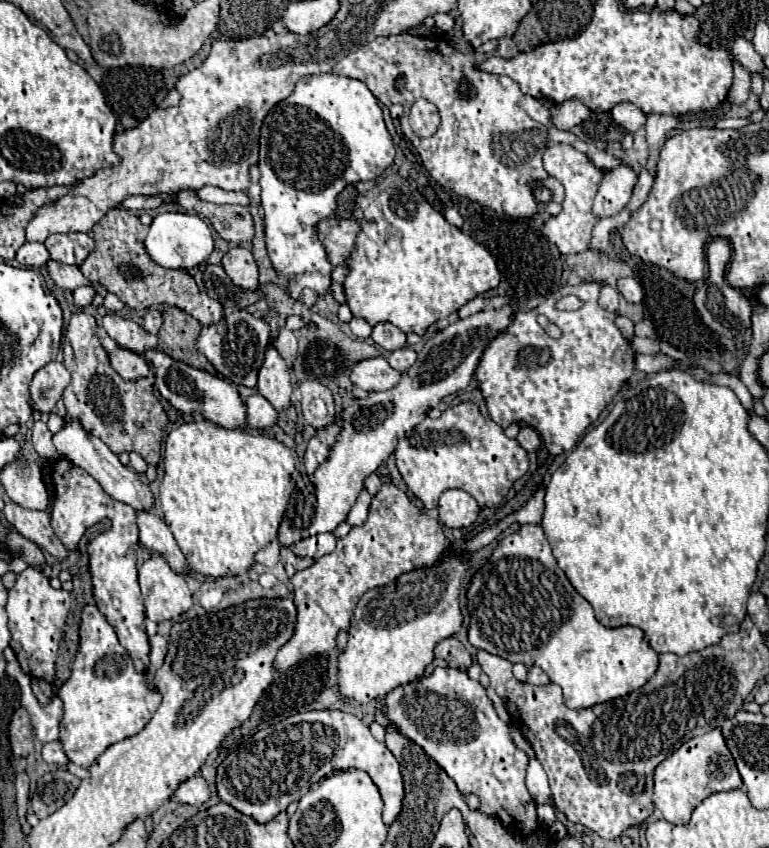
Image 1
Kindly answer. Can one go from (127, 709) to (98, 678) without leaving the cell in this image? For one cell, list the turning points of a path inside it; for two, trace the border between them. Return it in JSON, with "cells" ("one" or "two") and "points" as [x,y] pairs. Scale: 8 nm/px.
{"cells":"one","points":[[106,701]]}

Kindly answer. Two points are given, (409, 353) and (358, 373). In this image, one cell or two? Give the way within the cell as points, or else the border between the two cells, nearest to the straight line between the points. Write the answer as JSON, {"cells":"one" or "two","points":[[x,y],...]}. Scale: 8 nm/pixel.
{"cells":"two","points":[[385,354],[387,360],[389,361],[389,364],[395,370],[398,370],[402,373]]}

